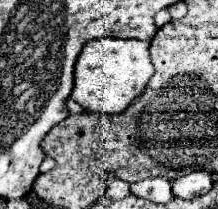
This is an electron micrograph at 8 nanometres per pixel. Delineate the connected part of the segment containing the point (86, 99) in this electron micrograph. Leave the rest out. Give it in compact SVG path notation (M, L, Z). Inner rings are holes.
M97 38L83 46L75 62L75 82L71 98L85 110L119 114L133 98L137 98L149 78L153 76L153 64L149 58L149 44L141 40L119 40L119 38Z

